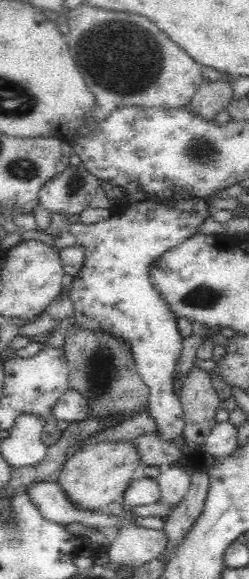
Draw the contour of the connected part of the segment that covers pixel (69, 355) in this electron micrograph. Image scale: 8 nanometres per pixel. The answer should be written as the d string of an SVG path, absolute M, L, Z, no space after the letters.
M71 326L65 331L65 355L69 368L68 389L81 393L87 400L93 418L120 417L125 411L131 416L147 403L149 388L142 382L131 346L103 331L87 331Z

